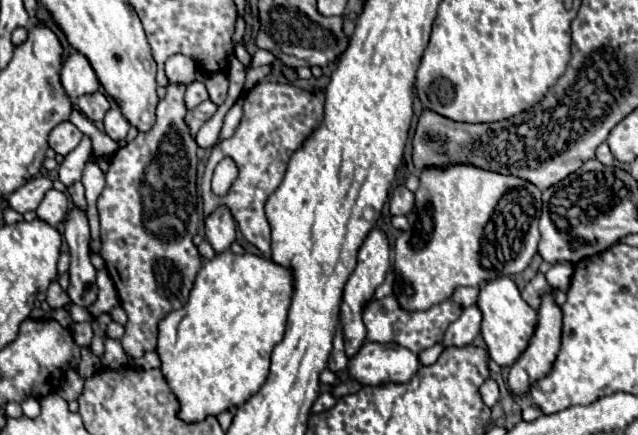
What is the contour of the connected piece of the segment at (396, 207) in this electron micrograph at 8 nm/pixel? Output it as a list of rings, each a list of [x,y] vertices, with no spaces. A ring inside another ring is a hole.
[[[397,186],[393,196],[391,196],[391,214],[409,214],[409,210],[413,208],[415,196],[413,192],[409,192],[405,186]]]

